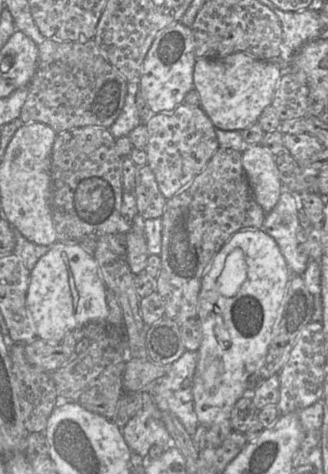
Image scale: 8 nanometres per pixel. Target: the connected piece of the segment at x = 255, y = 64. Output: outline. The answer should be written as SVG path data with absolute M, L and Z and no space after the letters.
M238 52L224 58L198 58L193 73L194 89L200 96L201 108L215 128L242 131L258 122L261 112L272 104L275 89L284 70L276 61L261 61Z

